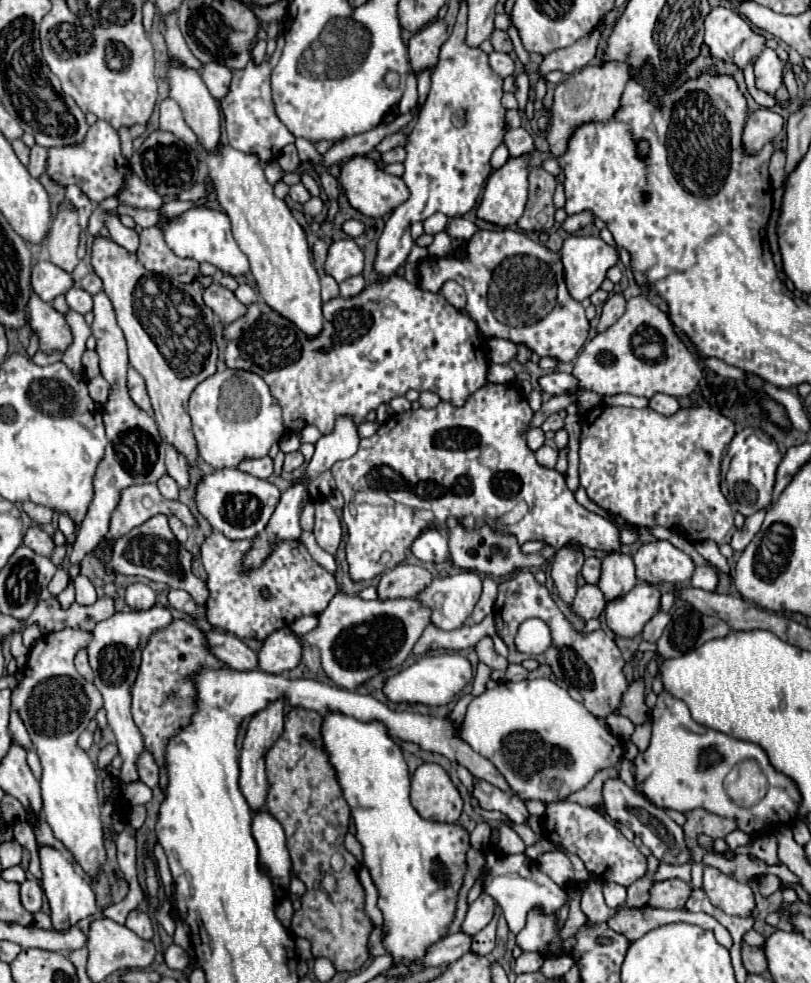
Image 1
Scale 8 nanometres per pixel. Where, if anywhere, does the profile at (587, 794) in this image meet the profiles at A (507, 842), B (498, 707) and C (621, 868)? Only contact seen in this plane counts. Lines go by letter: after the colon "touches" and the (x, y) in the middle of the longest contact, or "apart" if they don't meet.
A: apart
B: touches (591, 779)
C: touches (581, 804)

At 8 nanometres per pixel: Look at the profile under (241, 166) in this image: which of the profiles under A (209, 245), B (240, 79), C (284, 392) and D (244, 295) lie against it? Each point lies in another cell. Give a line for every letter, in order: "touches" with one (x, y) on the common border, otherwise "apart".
A: touches (236, 241)
B: touches (245, 152)
C: touches (293, 322)
D: touches (257, 292)

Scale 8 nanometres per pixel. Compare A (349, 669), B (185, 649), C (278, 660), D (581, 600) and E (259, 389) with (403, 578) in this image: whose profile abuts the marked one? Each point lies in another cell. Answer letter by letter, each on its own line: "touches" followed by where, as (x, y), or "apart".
A: touches (397, 598)
B: apart
C: apart
D: apart
E: apart

